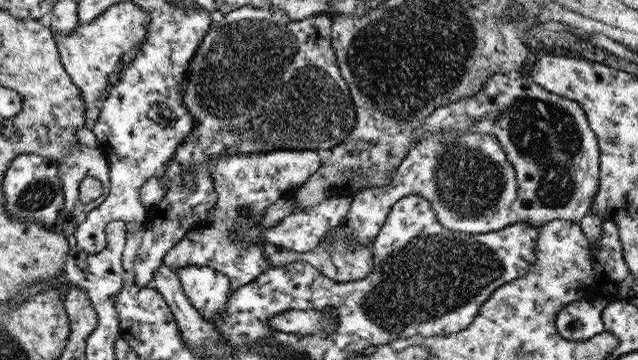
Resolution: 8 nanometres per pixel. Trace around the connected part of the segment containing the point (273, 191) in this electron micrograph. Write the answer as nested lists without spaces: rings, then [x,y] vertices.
[[[280,149],[268,152],[228,155],[223,153],[208,165],[209,176],[213,181],[218,202],[208,221],[198,224],[185,234],[163,258],[163,264],[170,268],[184,268],[188,265],[210,266],[230,278],[230,293],[237,288],[256,280],[266,269],[268,254],[264,252],[266,238],[252,244],[235,240],[238,230],[246,230],[264,218],[268,206],[278,199],[291,197],[295,188],[305,184],[322,166],[317,151],[300,149]]]

